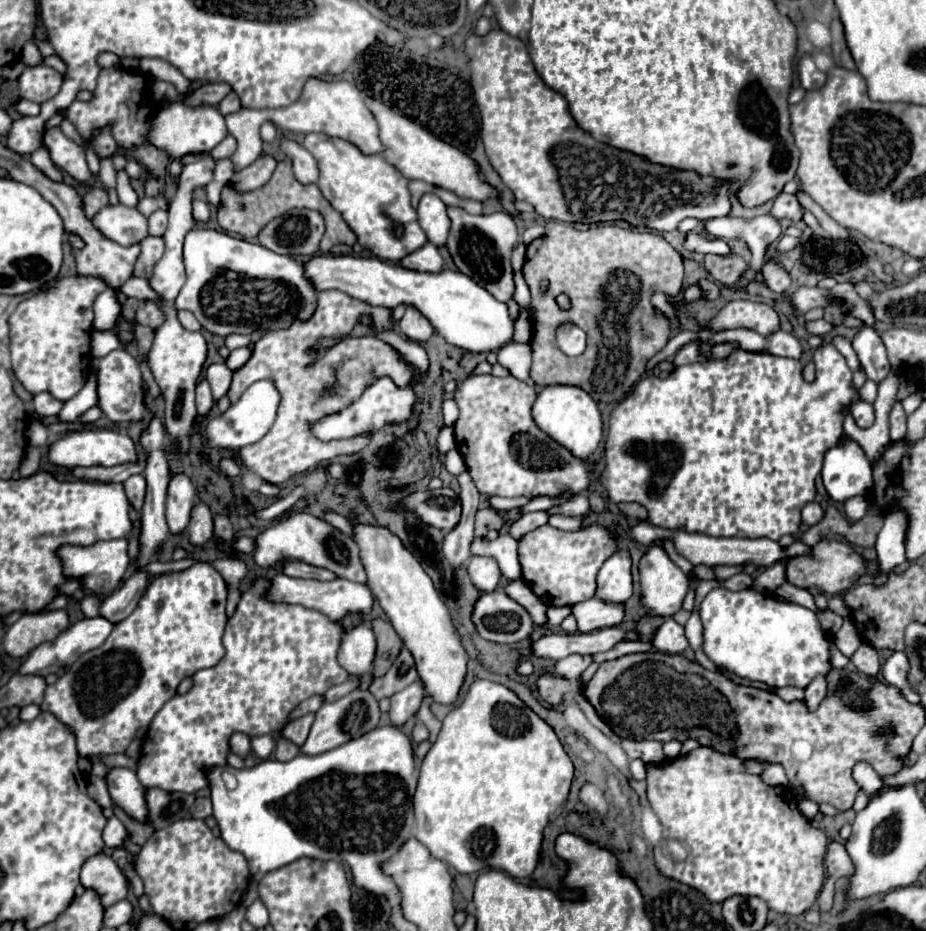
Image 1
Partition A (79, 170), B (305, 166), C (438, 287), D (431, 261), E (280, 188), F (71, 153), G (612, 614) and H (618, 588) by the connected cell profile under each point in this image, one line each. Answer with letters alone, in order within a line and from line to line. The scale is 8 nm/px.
A F
B
C
D
E
G
H

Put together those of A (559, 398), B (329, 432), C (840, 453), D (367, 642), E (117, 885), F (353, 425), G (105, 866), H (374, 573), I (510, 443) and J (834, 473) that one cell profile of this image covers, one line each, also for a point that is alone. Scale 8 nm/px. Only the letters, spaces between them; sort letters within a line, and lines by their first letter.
A
B F
C J
D
E G
H
I

